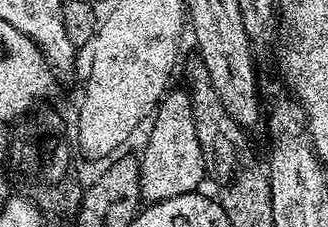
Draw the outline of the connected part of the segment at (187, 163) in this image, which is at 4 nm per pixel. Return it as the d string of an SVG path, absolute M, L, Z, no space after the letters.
M167 91L153 113L154 125L146 136L146 145L140 151L138 169L140 170L140 186L142 200L157 202L176 198L180 194L199 191L201 180L207 179L206 163L200 146L200 138L196 138L196 126L192 118L189 91Z

